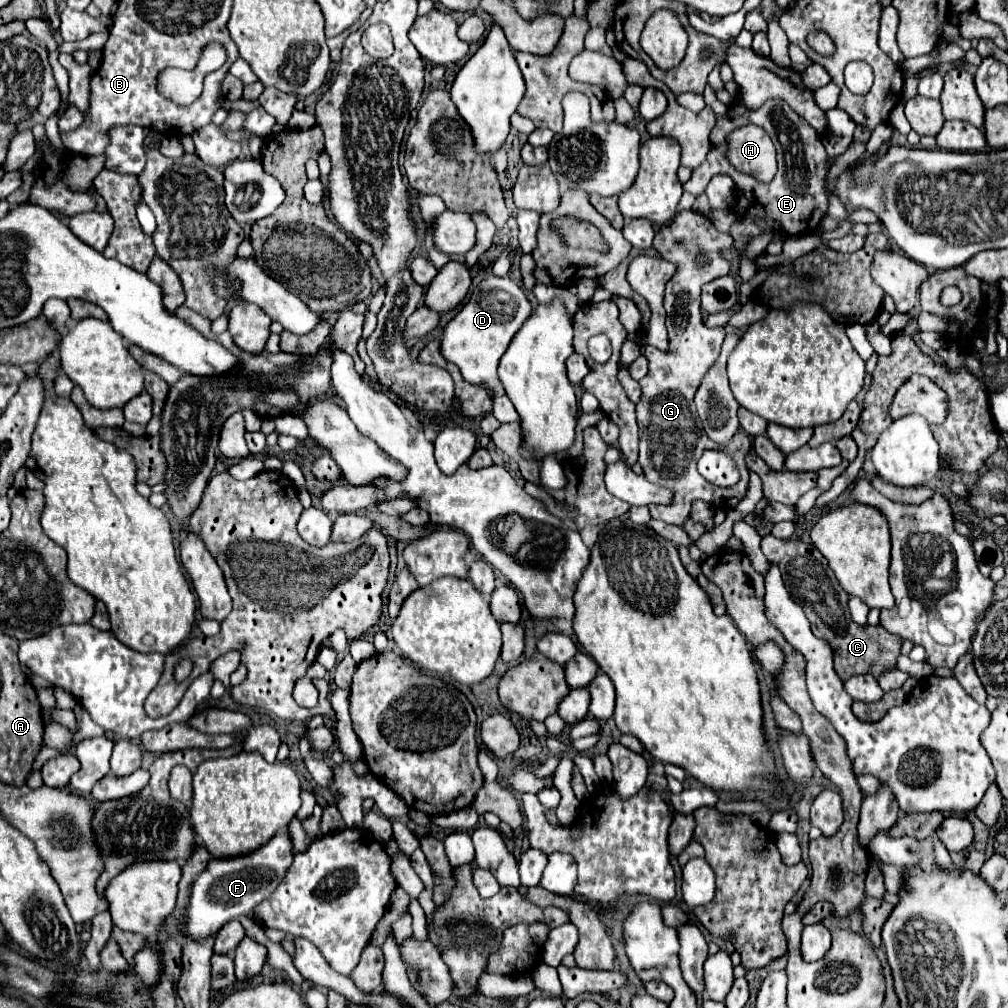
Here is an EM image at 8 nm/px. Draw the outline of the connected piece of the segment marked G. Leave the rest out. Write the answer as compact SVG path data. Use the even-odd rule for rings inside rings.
M683 211L683 213L677 213L673 221L669 221L667 225L663 225L655 239L653 239L653 249L659 251L659 255L669 261L673 261L677 265L677 275L673 275L673 279L667 283L667 289L665 289L665 309L667 309L667 331L669 331L669 351L659 351L655 347L643 347L641 353L649 359L649 373L639 381L641 383L641 389L643 389L643 395L641 395L641 401L637 403L637 423L639 423L639 463L643 467L643 475L645 479L649 479L651 483L661 483L661 487L669 487L669 491L673 491L673 503L669 503L669 507L661 507L661 505L653 505L649 507L651 511L651 517L653 519L661 519L665 523L671 523L671 525L683 525L683 521L689 517L689 511L691 511L691 503L697 501L697 499L703 499L705 503L709 505L715 505L715 507L721 507L721 509L731 509L743 495L745 495L745 489L747 489L747 483L749 483L749 471L747 467L743 465L743 461L737 465L739 471L741 471L741 479L737 485L733 487L715 487L711 483L707 483L699 471L697 471L697 461L699 457L703 455L705 449L717 449L717 443L709 441L703 427L701 427L701 421L699 421L699 415L695 411L695 403L693 403L693 395L705 375L705 371L709 371L709 367L717 361L717 355L719 355L719 349L721 349L721 343L723 343L723 337L725 337L725 329L707 329L701 321L701 303L699 303L699 297L701 297L701 289L703 285L707 285L709 281L717 279L717 277L723 277L723 275L729 275L729 261L723 257L723 251L729 251L733 247L733 239L731 235L725 235L725 233L719 233L713 223L699 215L699 213L693 213L693 211ZM703 257L705 263L699 263L697 259Z

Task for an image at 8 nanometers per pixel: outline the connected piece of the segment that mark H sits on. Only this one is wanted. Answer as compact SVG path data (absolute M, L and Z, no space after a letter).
M745 125L729 135L727 157L737 171L751 175L759 183L769 183L777 171L773 141L757 125Z

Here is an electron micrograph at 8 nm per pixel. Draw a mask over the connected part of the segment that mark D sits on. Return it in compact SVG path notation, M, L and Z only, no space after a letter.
M487 277L475 285L463 309L445 325L441 335L441 355L461 369L461 375L473 383L483 385L493 397L503 395L497 377L499 359L507 351L511 339L533 313L523 289L509 277Z

